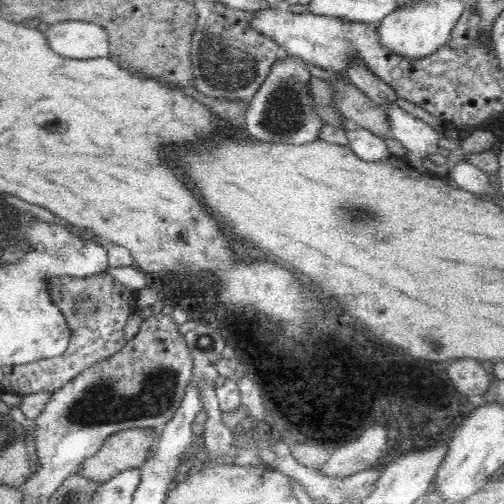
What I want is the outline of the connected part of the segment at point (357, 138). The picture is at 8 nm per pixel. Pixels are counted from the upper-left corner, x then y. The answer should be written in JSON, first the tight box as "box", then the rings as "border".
{"box":[345,127,391,161],"border":[[[349,127],[345,135],[348,139],[348,147],[359,159],[382,161],[391,157],[385,139],[366,128]]]}

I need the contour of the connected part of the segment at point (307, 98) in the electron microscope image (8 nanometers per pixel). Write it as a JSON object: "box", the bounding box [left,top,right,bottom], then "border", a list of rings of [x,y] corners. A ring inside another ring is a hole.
{"box":[243,53,325,144],"border":[[[282,53],[245,113],[243,126],[248,134],[257,140],[288,144],[306,144],[319,139],[318,132],[325,122],[314,112],[315,103],[308,91],[308,80],[312,76],[304,66],[304,62]]]}

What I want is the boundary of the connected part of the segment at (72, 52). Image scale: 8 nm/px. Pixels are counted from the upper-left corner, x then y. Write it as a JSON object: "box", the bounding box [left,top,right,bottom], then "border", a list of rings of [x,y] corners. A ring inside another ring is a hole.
{"box":[42,20,109,60],"border":[[[64,20],[42,26],[46,43],[54,53],[76,60],[109,57],[108,33],[98,24]]]}

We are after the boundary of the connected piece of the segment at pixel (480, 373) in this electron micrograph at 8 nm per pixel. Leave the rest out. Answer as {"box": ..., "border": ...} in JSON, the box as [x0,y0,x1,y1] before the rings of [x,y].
{"box":[446,358,494,399],"border":[[[470,358],[458,359],[458,362],[446,368],[446,372],[462,394],[476,396],[476,399],[488,390],[490,380],[494,377],[486,373],[480,362]]]}

